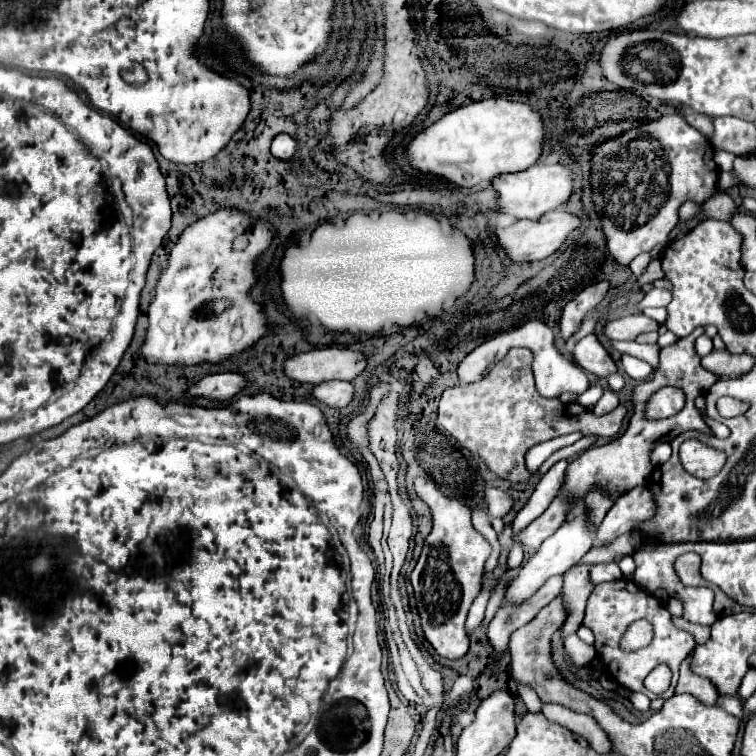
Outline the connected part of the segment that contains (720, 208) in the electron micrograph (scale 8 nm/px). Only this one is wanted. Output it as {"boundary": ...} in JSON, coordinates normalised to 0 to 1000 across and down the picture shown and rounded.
{"boundary":[[[952,253],[952,255],[944,255],[931,271],[929,271],[929,292],[931,290],[955,290],[955,292],[963,292],[966,282],[974,276],[971,266],[966,263],[963,255]]]}

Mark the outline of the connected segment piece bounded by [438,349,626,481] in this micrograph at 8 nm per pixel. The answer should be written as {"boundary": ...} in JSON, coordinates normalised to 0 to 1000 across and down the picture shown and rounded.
{"boundary":[[[675,462],[638,504],[622,509],[603,509],[590,515],[582,528],[579,557],[608,586],[608,591],[630,599],[651,626],[669,636],[696,636],[701,631],[693,615],[693,599],[735,575],[767,570],[772,575],[815,575],[828,541],[817,536],[812,544],[788,552],[765,533],[743,533],[738,525],[717,525],[706,515],[706,496],[701,488],[704,467],[698,462]]]}

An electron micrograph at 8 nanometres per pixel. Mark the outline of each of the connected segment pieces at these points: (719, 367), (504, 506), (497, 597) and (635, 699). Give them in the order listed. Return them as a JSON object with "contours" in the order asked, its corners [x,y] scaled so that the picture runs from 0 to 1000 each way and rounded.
{"contours":[[[[944,462],[934,472],[929,472],[929,483],[931,483],[931,488],[950,493],[958,501],[966,501],[966,499],[976,499],[981,493],[989,493],[997,485],[997,472],[992,472],[989,467],[987,470],[984,467],[968,470],[960,462],[952,462],[947,467],[947,462]]],[[[653,644],[640,647],[640,660],[643,660],[643,671],[646,671],[648,684],[667,684],[677,671],[675,655],[661,647],[653,647]]],[[[675,767],[671,770],[661,769],[657,772],[655,782],[649,788],[646,800],[643,803],[640,819],[638,821],[639,828],[644,829],[649,823],[649,820],[652,819],[652,816],[655,815],[656,810],[659,808],[659,804],[667,788],[667,782],[669,782],[669,776],[672,775],[673,770]]],[[[835,915],[831,923],[840,938],[848,942],[853,942],[860,938],[861,926],[851,917]]]]}

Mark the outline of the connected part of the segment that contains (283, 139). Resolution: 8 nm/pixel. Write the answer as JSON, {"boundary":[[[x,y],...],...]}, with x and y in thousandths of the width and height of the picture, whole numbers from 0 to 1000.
{"boundary":[[[376,176],[365,179],[360,192],[357,192],[357,202],[368,210],[384,210],[389,205],[389,200],[392,200],[392,187]]]}

